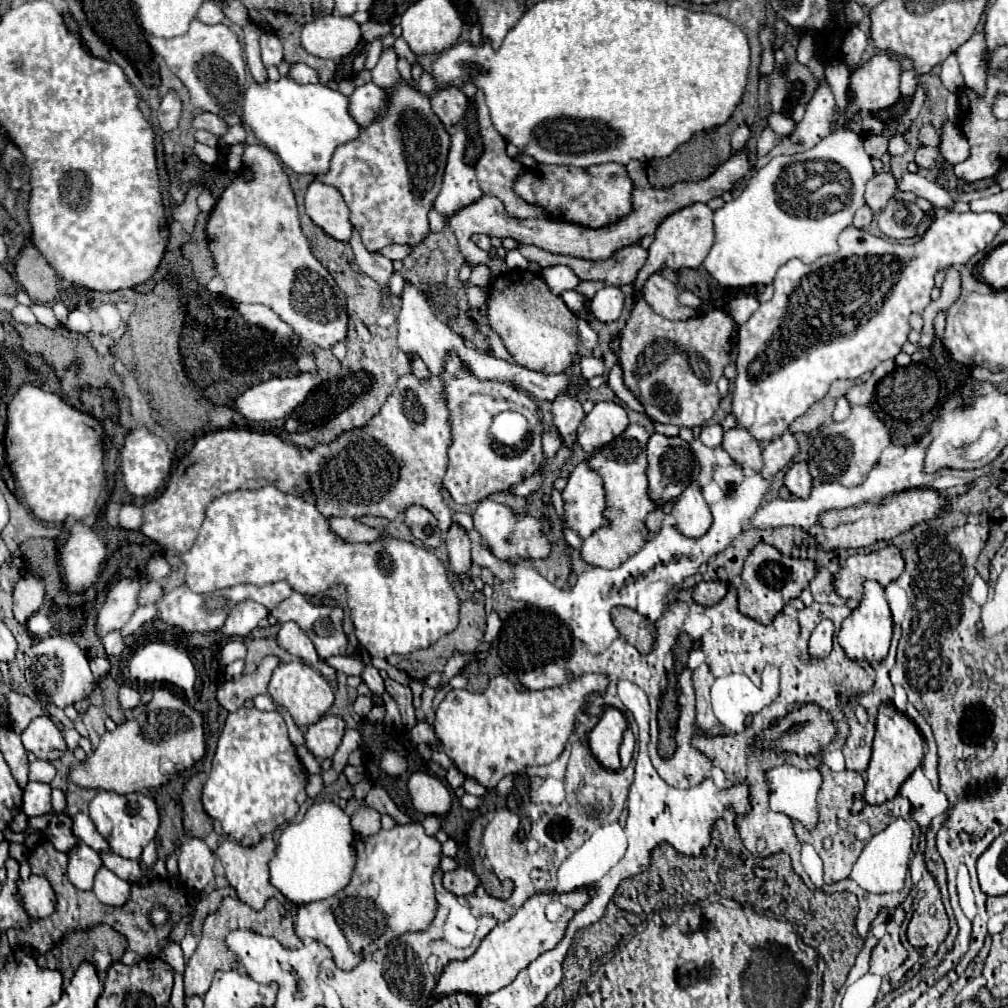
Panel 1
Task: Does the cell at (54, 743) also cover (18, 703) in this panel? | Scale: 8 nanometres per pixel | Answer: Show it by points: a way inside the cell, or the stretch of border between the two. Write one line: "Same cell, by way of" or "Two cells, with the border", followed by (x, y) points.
Two cells, with the border (21, 735), (21, 733), (30, 725), (30, 722), (32, 722), (34, 718), (48, 714)

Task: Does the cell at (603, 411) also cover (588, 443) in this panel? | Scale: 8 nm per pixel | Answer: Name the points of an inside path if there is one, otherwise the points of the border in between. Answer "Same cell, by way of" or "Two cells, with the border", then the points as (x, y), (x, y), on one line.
Same cell, by way of (598, 427)

